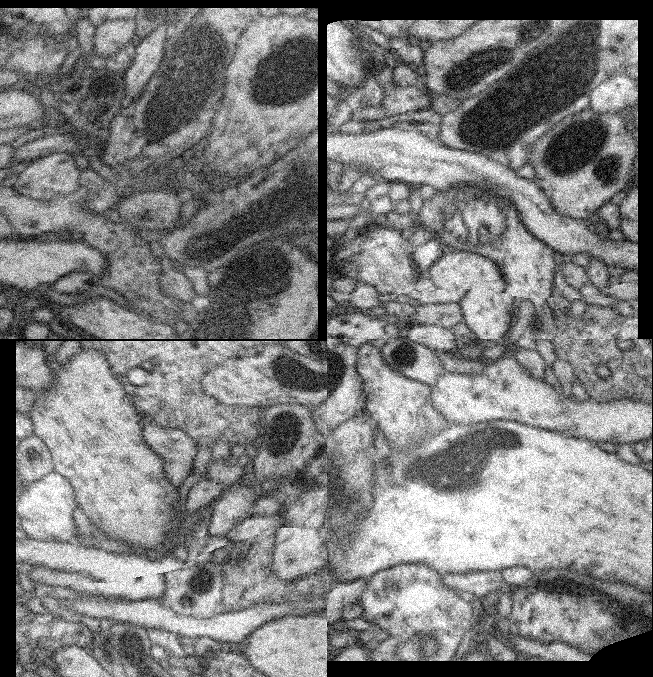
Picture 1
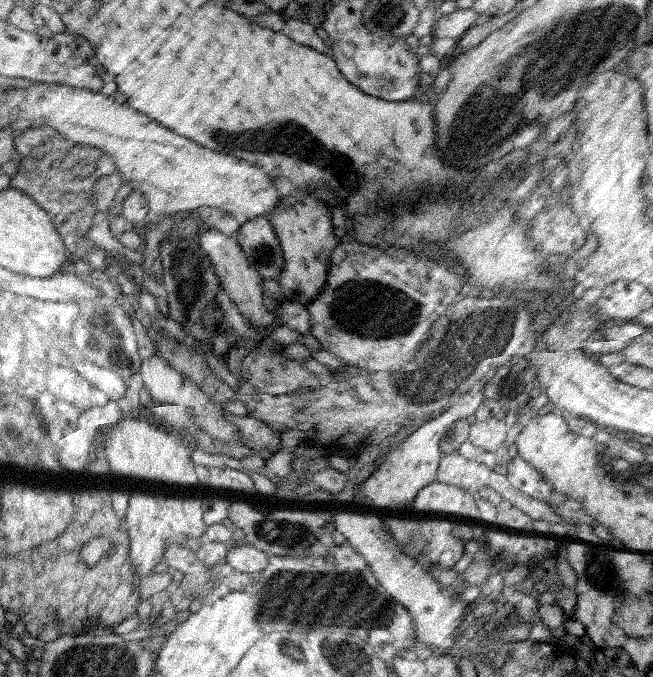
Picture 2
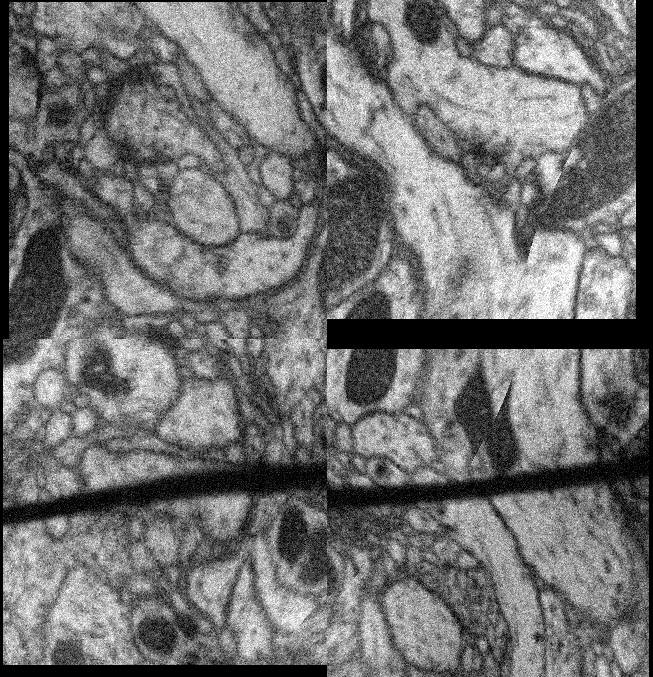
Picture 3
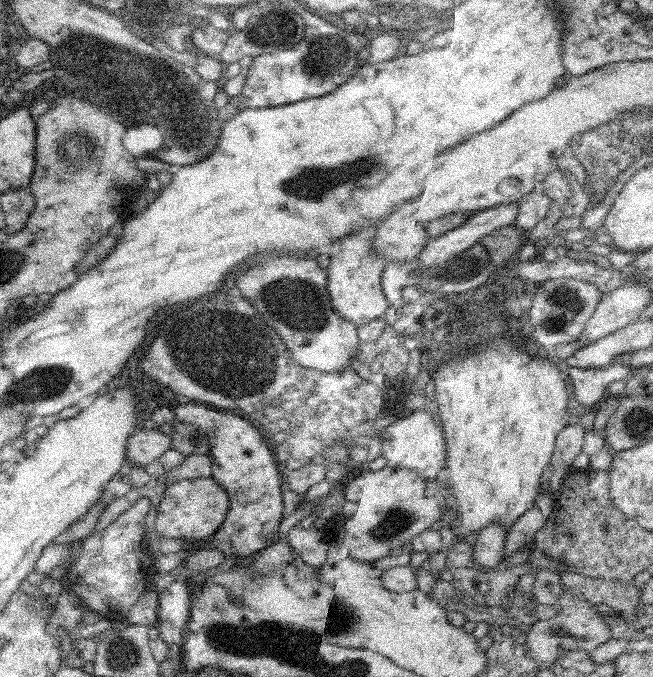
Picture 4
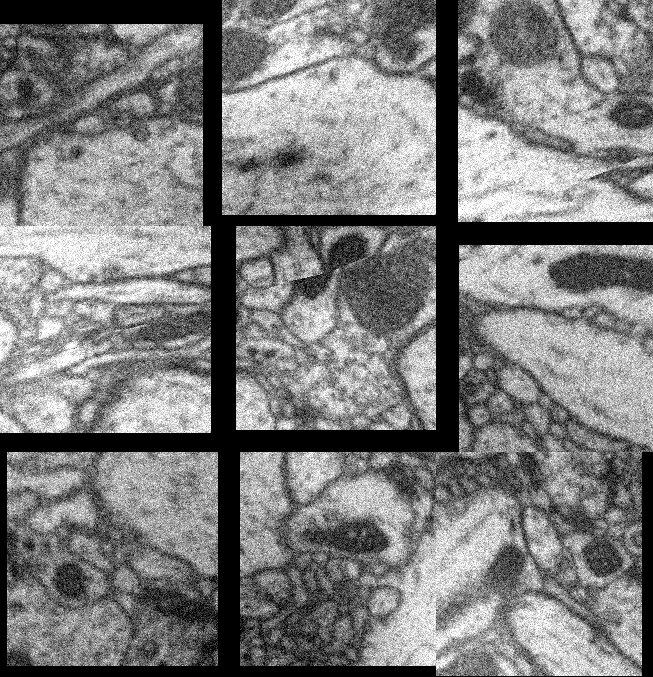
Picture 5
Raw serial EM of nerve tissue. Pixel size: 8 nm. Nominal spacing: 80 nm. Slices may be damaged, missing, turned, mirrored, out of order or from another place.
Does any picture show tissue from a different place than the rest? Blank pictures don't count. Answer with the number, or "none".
none

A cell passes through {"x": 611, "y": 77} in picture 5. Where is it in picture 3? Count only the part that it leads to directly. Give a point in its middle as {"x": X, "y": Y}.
{"x": 494, "y": 51}

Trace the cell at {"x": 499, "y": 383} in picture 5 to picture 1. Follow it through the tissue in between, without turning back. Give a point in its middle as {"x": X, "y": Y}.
{"x": 111, "y": 36}

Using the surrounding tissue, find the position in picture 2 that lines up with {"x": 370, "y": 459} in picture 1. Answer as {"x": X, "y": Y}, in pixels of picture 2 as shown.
{"x": 356, "y": 195}

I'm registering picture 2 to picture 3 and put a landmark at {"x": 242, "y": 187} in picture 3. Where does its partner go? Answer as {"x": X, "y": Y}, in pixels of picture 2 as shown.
{"x": 472, "y": 475}

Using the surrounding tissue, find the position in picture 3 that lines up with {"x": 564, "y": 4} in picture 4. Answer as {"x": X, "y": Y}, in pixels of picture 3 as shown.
{"x": 600, "y": 593}

